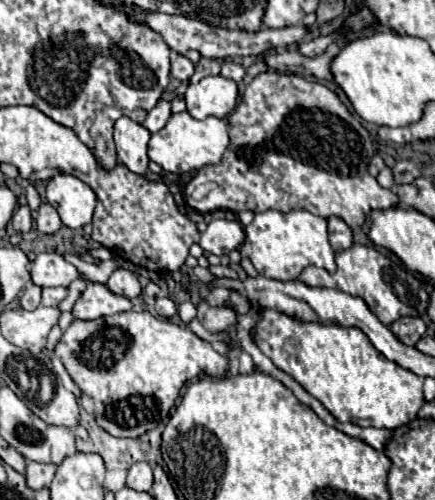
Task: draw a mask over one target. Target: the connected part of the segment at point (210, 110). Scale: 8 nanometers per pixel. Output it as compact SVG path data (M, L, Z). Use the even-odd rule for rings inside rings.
M203 77L199 83L191 83L185 91L187 111L195 119L205 117L227 117L237 105L237 83L217 77Z

